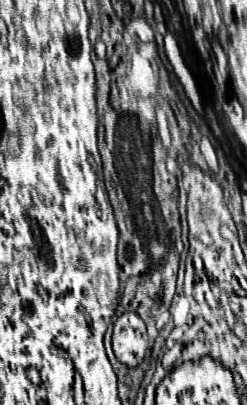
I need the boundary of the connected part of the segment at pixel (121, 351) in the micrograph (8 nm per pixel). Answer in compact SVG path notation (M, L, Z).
M125 312L113 324L113 352L125 366L133 368L143 362L149 346L145 322L135 312Z

